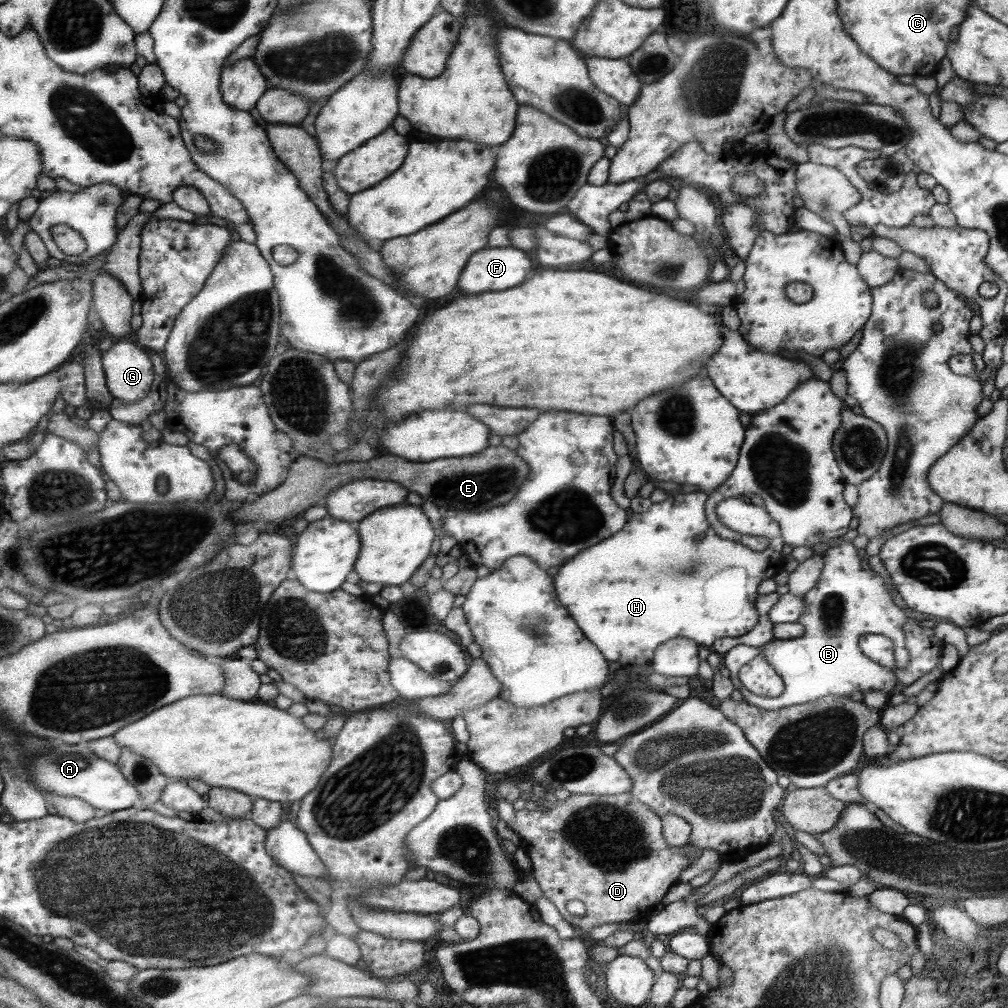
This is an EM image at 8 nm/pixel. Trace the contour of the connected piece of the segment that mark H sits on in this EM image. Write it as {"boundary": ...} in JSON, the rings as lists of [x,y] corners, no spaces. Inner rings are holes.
{"boundary":[[[694,491],[691,494],[675,494],[673,498],[666,498],[657,503],[651,503],[650,507],[643,514],[633,514],[622,528],[621,532],[617,531],[614,535],[609,536],[607,540],[601,540],[599,544],[579,552],[579,556],[573,556],[571,560],[567,560],[567,564],[563,564],[558,569],[558,573],[552,580],[556,583],[554,590],[557,590],[558,600],[563,600],[563,608],[571,608],[571,616],[575,616],[575,620],[579,620],[579,628],[583,628],[583,632],[587,632],[587,640],[591,640],[593,644],[599,644],[599,652],[603,652],[607,662],[619,662],[621,666],[637,666],[641,667],[649,663],[655,653],[655,648],[663,645],[667,640],[675,638],[685,638],[694,641],[695,644],[703,645],[703,647],[711,647],[714,641],[723,639],[724,637],[735,638],[735,636],[746,635],[751,628],[758,622],[758,613],[755,612],[754,602],[757,598],[757,585],[761,580],[774,578],[777,572],[783,570],[783,562],[785,557],[781,556],[781,548],[783,548],[782,535],[778,524],[767,514],[760,503],[750,502],[739,497],[731,497],[720,500],[714,511],[718,515],[718,520],[722,521],[727,528],[739,534],[748,534],[749,536],[762,536],[768,540],[768,547],[761,552],[749,550],[741,544],[733,544],[729,540],[721,540],[718,533],[709,528],[710,523],[706,519],[705,502],[709,496],[701,491]],[[703,534],[703,539],[695,541],[695,536]]]}

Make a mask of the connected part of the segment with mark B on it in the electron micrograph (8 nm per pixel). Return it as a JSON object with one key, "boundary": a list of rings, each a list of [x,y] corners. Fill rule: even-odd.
{"boundary":[[[839,536],[821,548],[821,551],[824,566],[819,578],[811,590],[802,596],[803,610],[798,624],[803,627],[803,634],[789,640],[773,639],[759,648],[739,644],[725,654],[721,667],[729,670],[729,681],[733,683],[733,689],[741,693],[742,702],[761,710],[779,710],[830,695],[849,697],[853,692],[864,695],[870,691],[890,695],[898,689],[894,672],[881,668],[875,661],[863,656],[858,640],[867,634],[885,636],[893,644],[895,669],[905,669],[910,663],[902,631],[907,616],[901,608],[893,604],[889,592],[883,588],[877,574],[861,574],[859,558],[855,556],[856,550],[851,546],[851,541],[845,541]],[[759,655],[782,677],[783,693],[779,697],[751,695],[751,692],[739,683],[738,670]]]}

